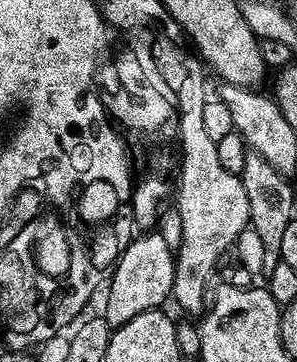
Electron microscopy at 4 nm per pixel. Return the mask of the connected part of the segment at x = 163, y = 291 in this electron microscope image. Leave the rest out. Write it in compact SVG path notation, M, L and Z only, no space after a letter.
M143 231L127 244L118 261L109 273L106 286L107 302L101 309L101 316L108 325L118 327L129 323L133 315L141 315L146 309L166 306L166 301L175 292L175 258L176 250L156 231Z

